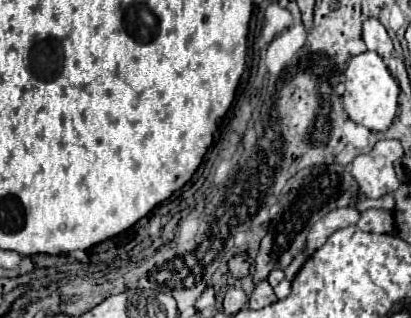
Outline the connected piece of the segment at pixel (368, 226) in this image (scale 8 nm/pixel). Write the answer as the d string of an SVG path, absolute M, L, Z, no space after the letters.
M365 210L361 212L361 218L357 226L363 232L393 232L395 230L395 220L391 212L379 212L379 210Z

